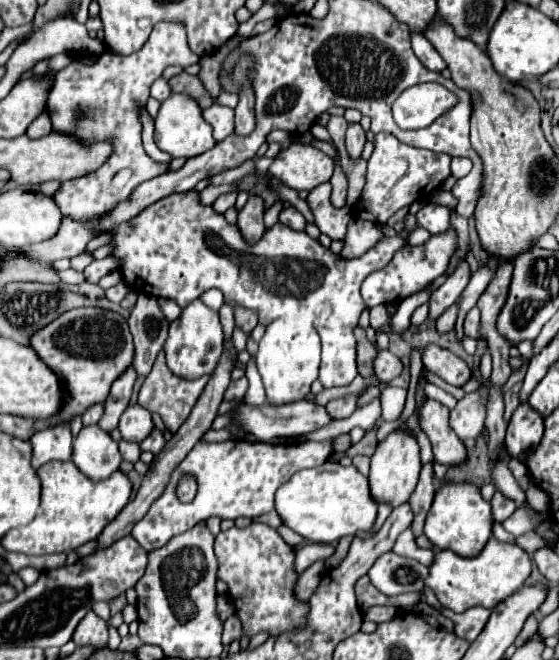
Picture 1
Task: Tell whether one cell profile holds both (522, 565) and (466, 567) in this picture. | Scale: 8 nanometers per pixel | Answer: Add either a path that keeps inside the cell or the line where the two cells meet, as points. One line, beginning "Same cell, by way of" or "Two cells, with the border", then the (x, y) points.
Same cell, by way of (482, 565)

